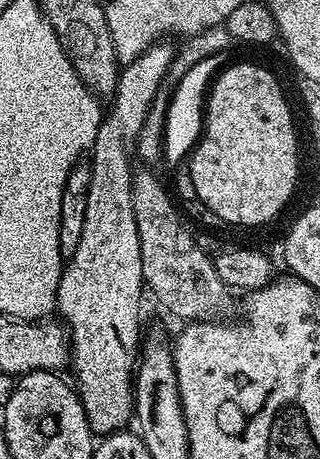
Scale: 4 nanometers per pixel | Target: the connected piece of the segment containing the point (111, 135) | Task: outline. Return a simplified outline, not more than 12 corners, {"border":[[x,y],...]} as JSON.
{"border":[[175,59],[120,70],[53,296],[96,436],[135,414],[133,147]]}

